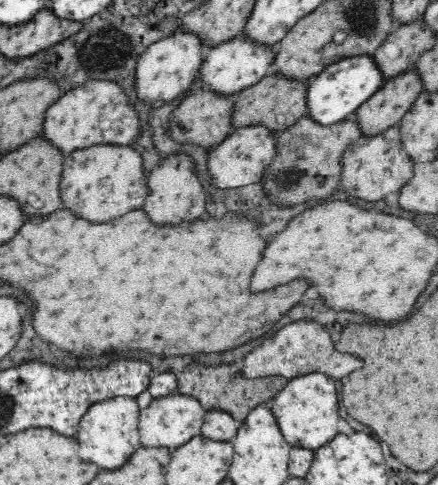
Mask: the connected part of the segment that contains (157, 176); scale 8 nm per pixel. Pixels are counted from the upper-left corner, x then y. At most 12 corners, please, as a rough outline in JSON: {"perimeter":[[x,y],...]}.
{"perimeter":[[185,152],[150,172],[144,210],[156,224],[194,222],[206,196]]}

